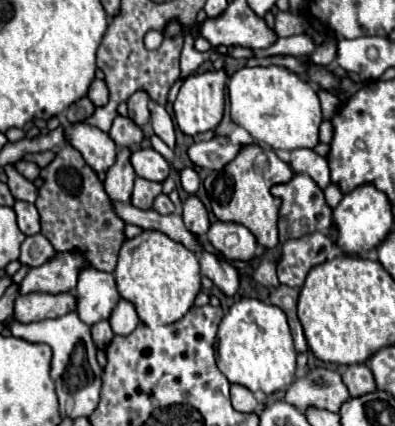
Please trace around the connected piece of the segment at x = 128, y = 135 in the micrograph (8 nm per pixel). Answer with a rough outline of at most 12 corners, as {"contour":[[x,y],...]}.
{"contour":[[115,117],[109,137],[117,145],[145,141],[131,117]]}

